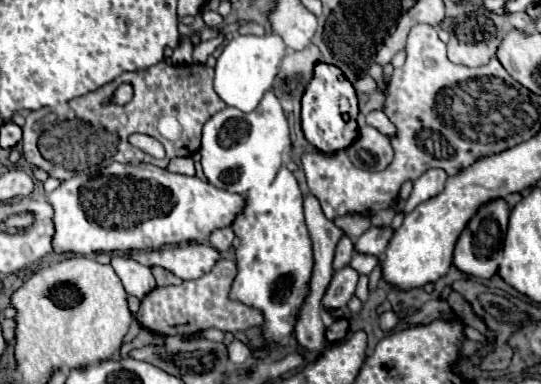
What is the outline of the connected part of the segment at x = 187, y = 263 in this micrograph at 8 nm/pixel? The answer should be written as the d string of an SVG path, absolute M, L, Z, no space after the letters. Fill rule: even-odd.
M187 244L153 252L135 252L129 254L129 258L135 258L145 266L159 264L177 274L181 280L195 280L207 274L217 264L217 260L221 260L221 252L209 244Z

